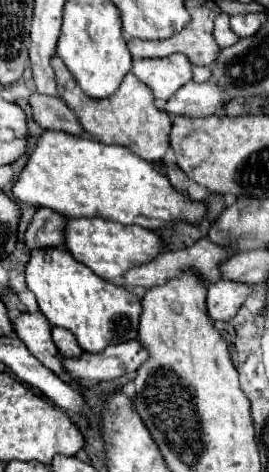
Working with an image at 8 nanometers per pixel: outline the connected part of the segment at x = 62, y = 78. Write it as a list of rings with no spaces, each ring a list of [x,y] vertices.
[[[58,57],[56,61],[52,61],[52,65],[56,71],[60,97],[78,115],[82,127],[90,135],[98,137],[102,143],[124,145],[134,155],[146,159],[148,163],[158,163],[164,159],[168,151],[168,133],[172,129],[172,121],[166,115],[166,111],[160,111],[154,105],[154,95],[142,81],[138,81],[132,73],[126,73],[120,89],[114,95],[104,97],[104,99],[90,99],[82,93],[80,85],[74,81],[74,75],[66,69],[66,65]]]

